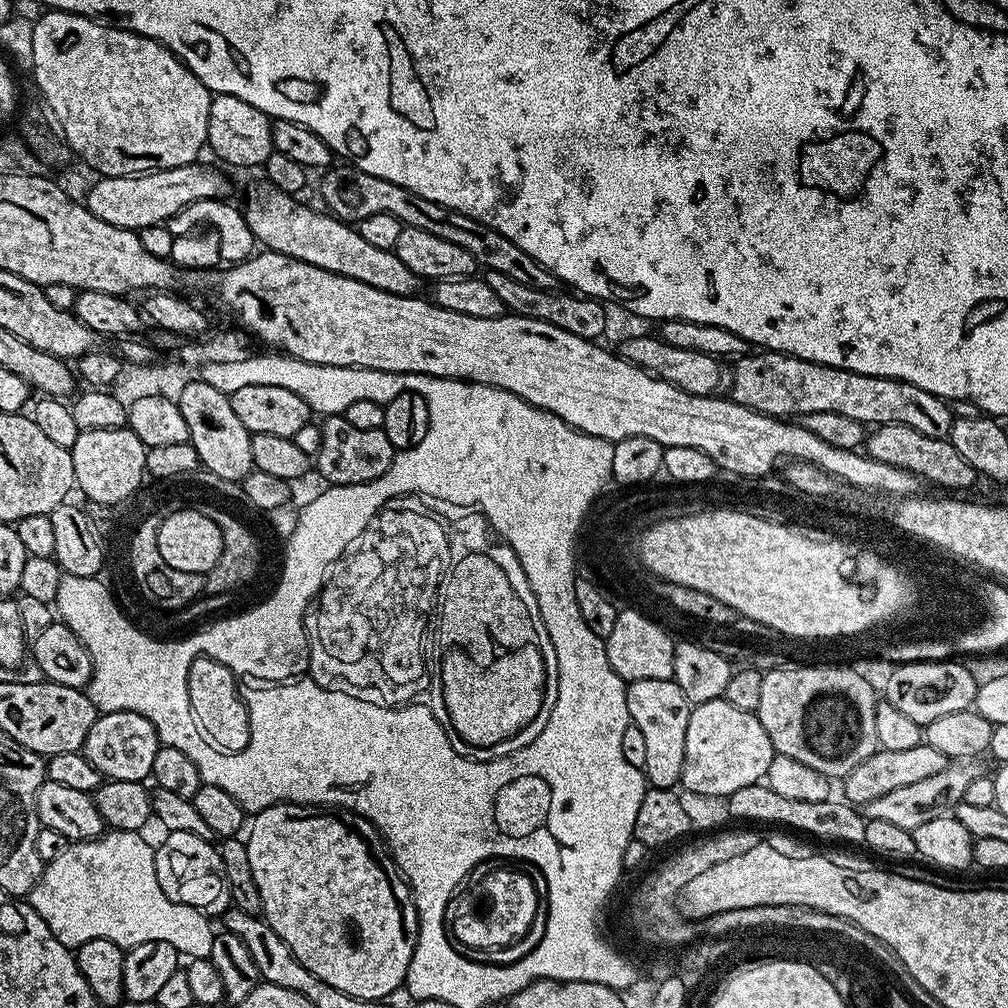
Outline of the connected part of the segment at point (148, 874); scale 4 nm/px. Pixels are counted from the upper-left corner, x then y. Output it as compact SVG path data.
M105 831L104 835L83 842L69 843L66 854L45 864L40 880L28 893L26 900L33 910L50 926L54 938L67 948L77 949L90 938L106 938L122 949L130 949L142 942L170 942L177 954L184 958L206 960L211 957L216 932L207 915L201 909L176 904L158 886L155 859L140 848L120 848L121 833Z

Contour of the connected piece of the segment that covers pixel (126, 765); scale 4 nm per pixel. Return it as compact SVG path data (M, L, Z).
M118 710L97 715L94 726L82 749L86 762L100 772L101 777L122 782L144 782L152 775L154 754L162 747L150 718L130 710Z

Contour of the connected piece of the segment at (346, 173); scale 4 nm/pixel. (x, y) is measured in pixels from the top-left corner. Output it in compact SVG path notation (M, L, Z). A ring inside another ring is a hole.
M351 166L336 167L329 167L320 180L320 196L325 204L323 207L336 219L358 222L362 218L370 218L370 214L394 214L394 218L398 218L407 227L426 230L426 234L434 234L434 238L446 238L446 242L454 242L454 246L470 250L481 269L498 270L498 274L506 274L506 278L514 278L514 282L522 282L522 286L541 288L547 292L561 287L562 281L553 272L545 270L537 260L530 258L526 250L514 246L510 238L478 222L474 217L438 202L430 202L430 198L422 198L422 194L406 190L406 186L386 182L386 178L374 178L374 174L366 174Z

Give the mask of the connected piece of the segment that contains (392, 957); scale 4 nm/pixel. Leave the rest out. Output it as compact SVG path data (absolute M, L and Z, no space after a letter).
M279 803L262 809L251 817L250 826L252 829L246 835L248 853L250 854L250 870L254 870L254 882L258 886L258 894L262 894L262 906L264 907L262 916L267 920L268 925L290 946L294 958L310 970L322 982L334 986L334 990L342 990L342 994L350 994L359 1000L379 1000L383 1001L384 996L391 992L401 991L404 979L410 966L410 958L414 954L414 946L418 938L420 923L416 913L416 903L412 897L412 890L408 887L408 881L400 874L399 868L392 860L392 853L388 851L384 837L380 831L368 821L364 816L359 816L357 812L350 812L347 808L329 808L319 804L305 803Z

